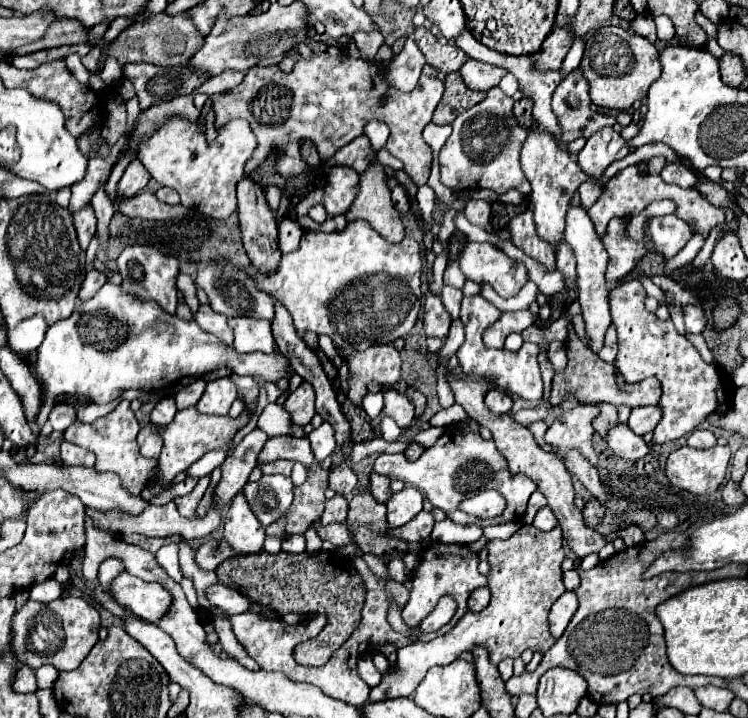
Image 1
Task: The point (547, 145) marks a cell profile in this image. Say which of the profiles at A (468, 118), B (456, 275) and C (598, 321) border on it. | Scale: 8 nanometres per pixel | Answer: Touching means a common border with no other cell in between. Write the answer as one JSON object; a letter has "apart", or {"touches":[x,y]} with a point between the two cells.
{"A":{"touches":[520,164]},"B":"apart","C":{"touches":[565,222]}}

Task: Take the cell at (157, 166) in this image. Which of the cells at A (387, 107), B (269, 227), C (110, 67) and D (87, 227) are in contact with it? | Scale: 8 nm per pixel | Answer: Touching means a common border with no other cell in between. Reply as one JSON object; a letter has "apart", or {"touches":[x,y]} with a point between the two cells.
{"A":{"touches":[252,131]},"B":{"touches":[235,193]},"C":"apart","D":"apart"}

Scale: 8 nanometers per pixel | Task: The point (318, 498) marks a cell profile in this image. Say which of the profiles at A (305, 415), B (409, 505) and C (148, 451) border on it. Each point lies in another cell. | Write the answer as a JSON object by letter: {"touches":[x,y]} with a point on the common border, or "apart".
{"A":"apart","B":"apart","C":"apart"}

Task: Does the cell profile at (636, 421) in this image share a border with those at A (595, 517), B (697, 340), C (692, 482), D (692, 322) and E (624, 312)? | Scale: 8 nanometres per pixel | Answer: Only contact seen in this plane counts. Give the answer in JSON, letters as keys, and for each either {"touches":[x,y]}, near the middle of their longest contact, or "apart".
{"A":"apart","B":"apart","C":"apart","D":"apart","E":{"touches":[661,417]}}

